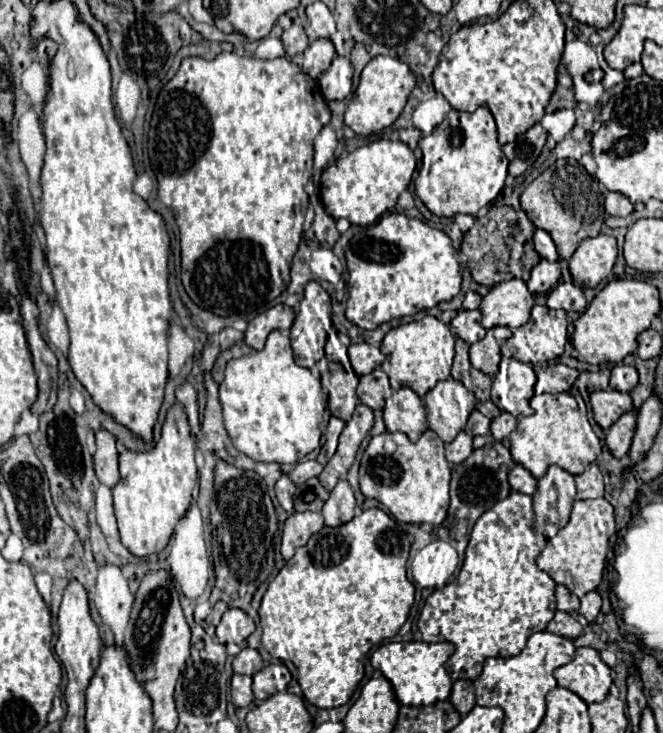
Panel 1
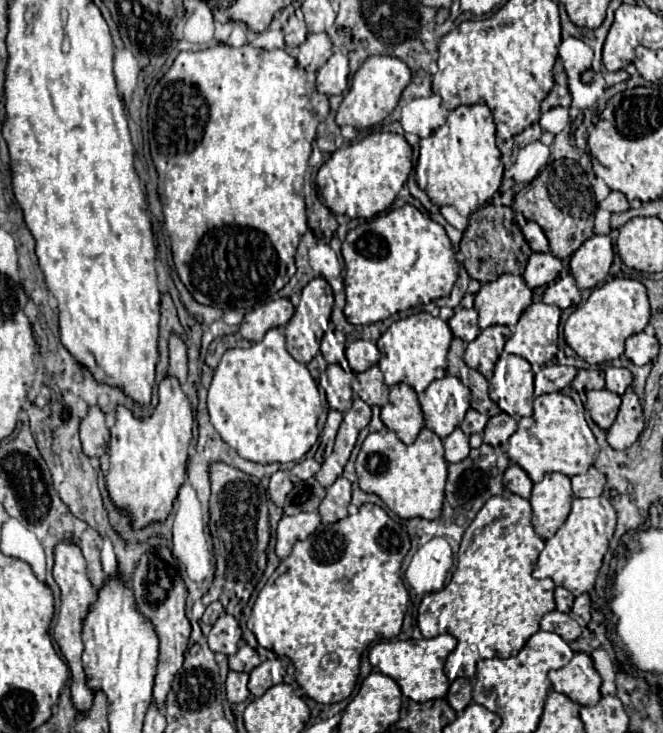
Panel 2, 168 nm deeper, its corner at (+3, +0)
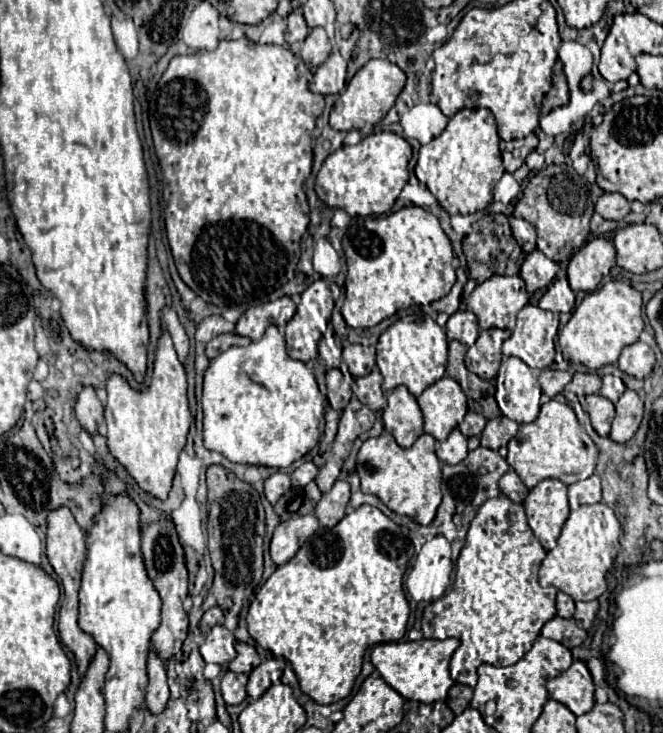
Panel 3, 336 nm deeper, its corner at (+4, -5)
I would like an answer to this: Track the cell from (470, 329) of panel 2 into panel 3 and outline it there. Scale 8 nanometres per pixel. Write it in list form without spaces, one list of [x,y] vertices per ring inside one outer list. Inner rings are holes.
[[[457,311],[449,317],[445,325],[445,333],[449,339],[457,339],[465,345],[473,345],[479,335],[477,317],[471,311]]]

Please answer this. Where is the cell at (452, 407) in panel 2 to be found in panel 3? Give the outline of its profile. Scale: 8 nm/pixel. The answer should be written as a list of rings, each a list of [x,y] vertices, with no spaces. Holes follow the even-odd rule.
[[[441,377],[427,387],[417,397],[417,403],[425,417],[425,433],[437,441],[445,441],[467,413],[467,397],[461,385],[451,377]]]

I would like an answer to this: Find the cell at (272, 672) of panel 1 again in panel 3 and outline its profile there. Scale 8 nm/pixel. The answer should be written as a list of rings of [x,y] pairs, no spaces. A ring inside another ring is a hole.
[[[277,658],[265,660],[251,671],[247,683],[247,695],[251,699],[259,699],[269,689],[269,685],[280,681],[281,675],[282,669]]]

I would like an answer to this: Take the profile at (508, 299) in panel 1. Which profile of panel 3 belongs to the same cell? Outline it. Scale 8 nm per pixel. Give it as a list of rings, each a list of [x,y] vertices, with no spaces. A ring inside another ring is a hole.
[[[493,275],[479,283],[469,299],[467,309],[479,319],[481,329],[515,329],[515,315],[527,305],[529,293],[519,275]]]

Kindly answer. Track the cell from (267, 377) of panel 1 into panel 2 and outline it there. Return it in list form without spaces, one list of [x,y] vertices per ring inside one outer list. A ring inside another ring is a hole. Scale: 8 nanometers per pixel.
[[[270,328],[266,336],[252,344],[250,348],[232,348],[228,350],[218,368],[214,370],[212,384],[208,388],[208,412],[214,428],[222,436],[222,440],[234,448],[244,460],[258,462],[258,464],[270,464],[270,462],[294,462],[300,460],[318,440],[318,416],[322,412],[320,394],[314,378],[310,376],[308,368],[300,362],[296,362],[286,346],[286,338],[278,328]]]

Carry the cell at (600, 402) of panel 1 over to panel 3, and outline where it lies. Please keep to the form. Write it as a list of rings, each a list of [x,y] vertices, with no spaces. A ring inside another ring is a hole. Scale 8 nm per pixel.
[[[587,395],[585,399],[585,411],[591,417],[591,425],[593,429],[601,435],[601,437],[609,437],[611,431],[611,421],[615,417],[615,407],[609,399],[601,397],[601,395]]]

